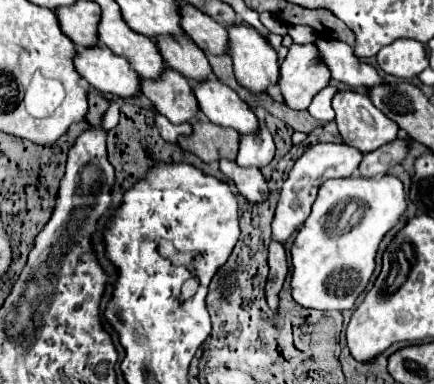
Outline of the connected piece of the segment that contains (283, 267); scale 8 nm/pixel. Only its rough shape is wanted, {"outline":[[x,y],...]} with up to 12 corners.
{"outline":[[270,243],[270,275],[266,281],[268,307],[278,313],[278,295],[290,273],[286,251]]}

